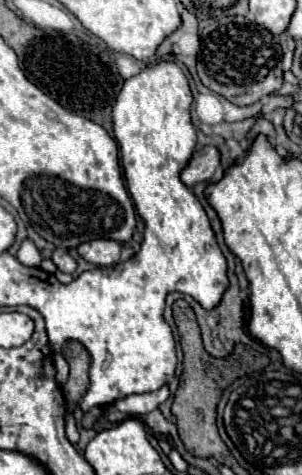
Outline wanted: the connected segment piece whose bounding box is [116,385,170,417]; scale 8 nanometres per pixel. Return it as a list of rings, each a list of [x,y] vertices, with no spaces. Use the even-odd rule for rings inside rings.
[[[168,385],[160,387],[158,391],[154,393],[142,393],[142,395],[128,395],[124,399],[120,399],[116,403],[116,409],[122,411],[122,413],[128,413],[132,417],[140,417],[140,415],[146,415],[150,411],[154,411],[160,403],[164,403],[166,399],[170,397],[170,389]]]

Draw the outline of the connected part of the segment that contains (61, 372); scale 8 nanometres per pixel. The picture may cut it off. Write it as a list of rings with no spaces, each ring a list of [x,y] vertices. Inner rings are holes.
[[[60,353],[54,355],[54,367],[56,367],[56,377],[54,379],[56,379],[56,383],[60,387],[64,387],[66,379],[68,379],[68,363],[66,363],[66,359]]]

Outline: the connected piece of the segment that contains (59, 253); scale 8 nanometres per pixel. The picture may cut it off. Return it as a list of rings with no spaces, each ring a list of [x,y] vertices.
[[[56,249],[56,251],[52,253],[52,261],[54,261],[54,265],[56,265],[62,273],[74,273],[74,271],[76,271],[76,261],[68,255],[66,249]]]

